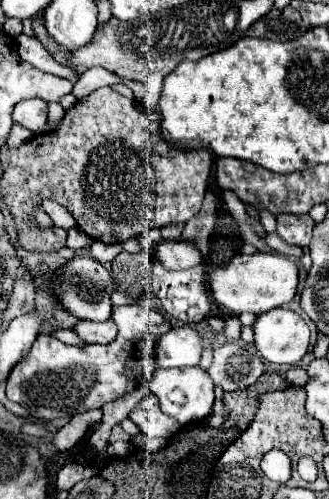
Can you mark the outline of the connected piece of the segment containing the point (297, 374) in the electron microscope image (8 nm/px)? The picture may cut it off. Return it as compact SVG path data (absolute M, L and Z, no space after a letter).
M292 367L286 373L286 381L290 386L304 386L308 380L307 373L299 367Z

